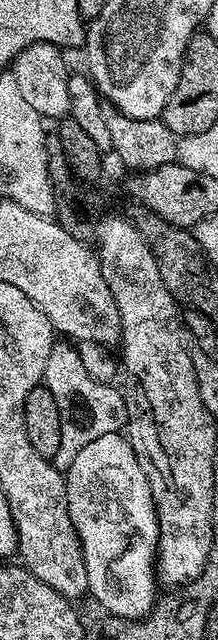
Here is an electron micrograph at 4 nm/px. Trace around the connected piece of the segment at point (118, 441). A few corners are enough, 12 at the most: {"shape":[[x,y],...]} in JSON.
{"shape":[[130,441],[65,470],[87,589],[113,618],[157,605],[159,521]]}

